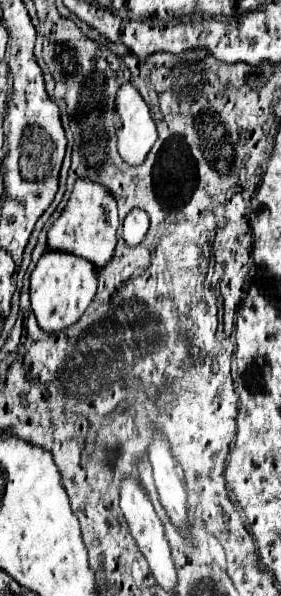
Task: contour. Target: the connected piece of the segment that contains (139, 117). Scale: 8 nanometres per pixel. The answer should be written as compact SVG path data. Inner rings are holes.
M132 82L122 84L116 92L116 112L122 122L122 126L116 130L118 154L126 164L142 164L158 134L150 108Z

